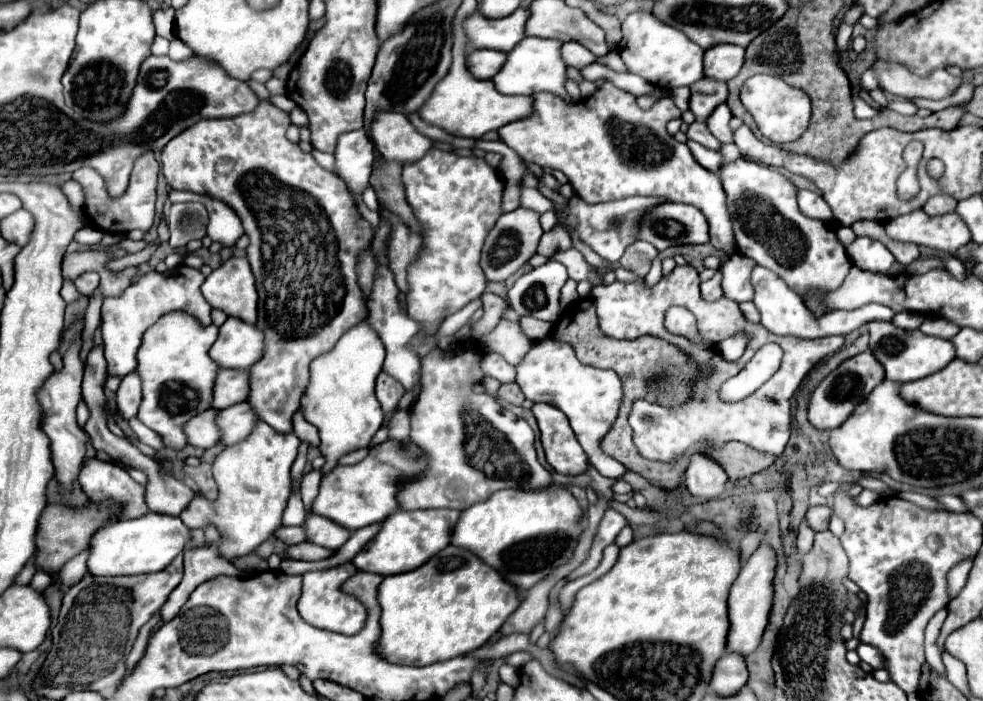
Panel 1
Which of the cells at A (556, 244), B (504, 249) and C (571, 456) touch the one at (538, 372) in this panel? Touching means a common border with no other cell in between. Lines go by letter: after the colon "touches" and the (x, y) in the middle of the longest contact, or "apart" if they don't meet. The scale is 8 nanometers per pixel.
A: apart
B: apart
C: touches (569, 425)

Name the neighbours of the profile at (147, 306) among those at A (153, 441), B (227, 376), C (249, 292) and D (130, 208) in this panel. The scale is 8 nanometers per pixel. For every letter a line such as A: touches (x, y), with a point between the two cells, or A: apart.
A: apart
B: apart
C: touches (203, 294)
D: apart

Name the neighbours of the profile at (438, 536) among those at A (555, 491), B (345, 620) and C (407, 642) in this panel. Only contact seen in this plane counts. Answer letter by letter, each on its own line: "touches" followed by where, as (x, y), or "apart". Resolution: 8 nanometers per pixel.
A: touches (454, 527)
B: touches (354, 565)
C: touches (420, 565)

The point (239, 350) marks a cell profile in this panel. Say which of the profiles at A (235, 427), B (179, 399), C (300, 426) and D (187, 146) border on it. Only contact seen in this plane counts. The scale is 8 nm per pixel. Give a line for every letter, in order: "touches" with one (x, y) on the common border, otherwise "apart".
A: apart
B: touches (211, 346)
C: apart
D: touches (263, 343)

